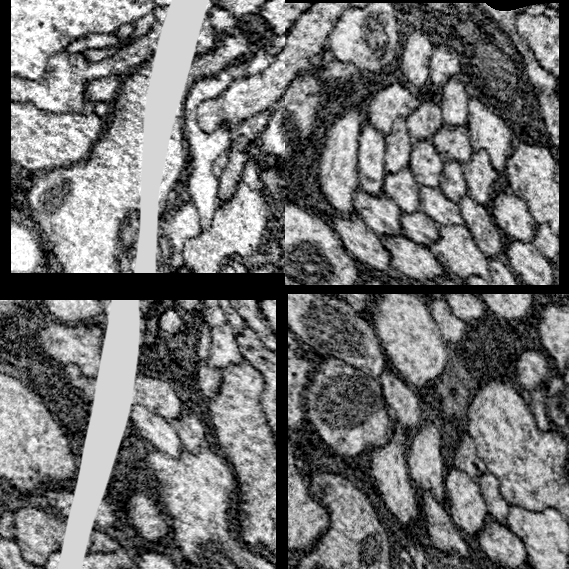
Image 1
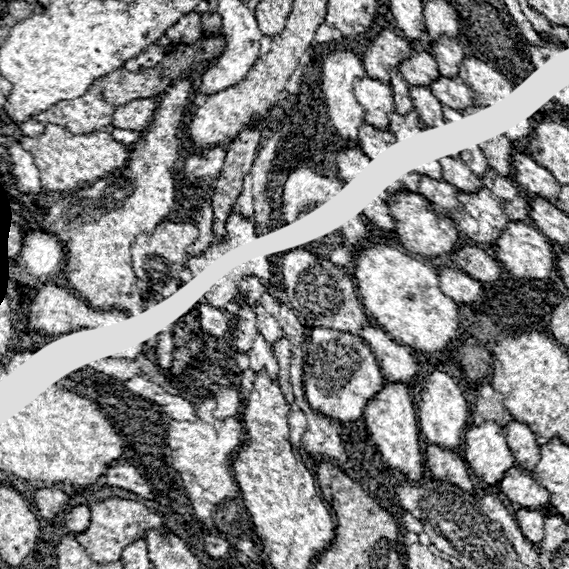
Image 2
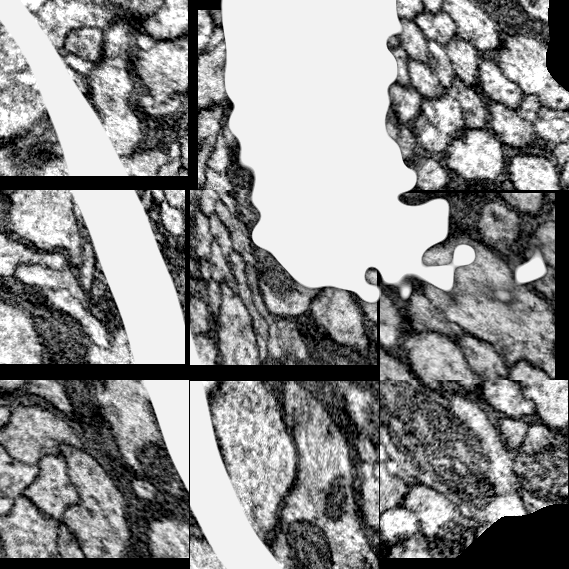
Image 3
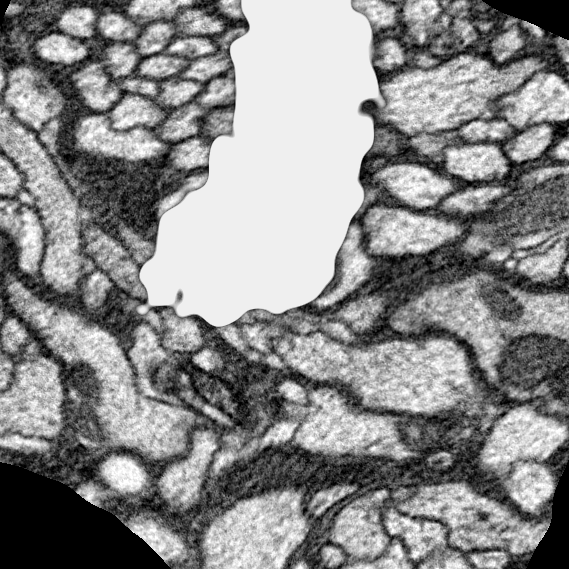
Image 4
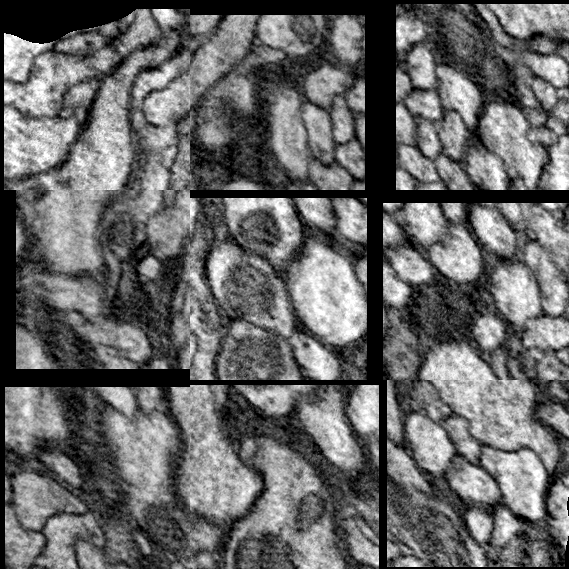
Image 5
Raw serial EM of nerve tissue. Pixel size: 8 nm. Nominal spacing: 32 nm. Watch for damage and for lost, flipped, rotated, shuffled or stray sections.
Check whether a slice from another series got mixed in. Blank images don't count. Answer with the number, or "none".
none

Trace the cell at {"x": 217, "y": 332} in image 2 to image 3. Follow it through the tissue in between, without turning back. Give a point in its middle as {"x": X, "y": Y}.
{"x": 173, "y": 220}

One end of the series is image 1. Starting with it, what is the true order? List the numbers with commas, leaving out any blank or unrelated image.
1, 5, 4, 2, 3

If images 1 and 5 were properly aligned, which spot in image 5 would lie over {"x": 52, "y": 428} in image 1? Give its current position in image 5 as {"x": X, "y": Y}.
{"x": 48, "y": 392}

